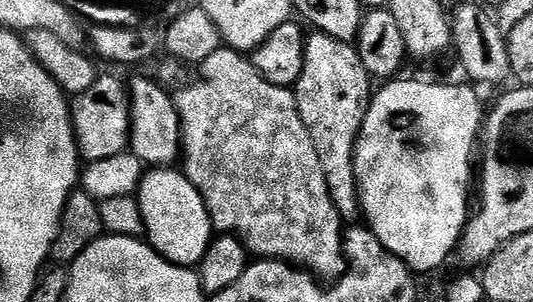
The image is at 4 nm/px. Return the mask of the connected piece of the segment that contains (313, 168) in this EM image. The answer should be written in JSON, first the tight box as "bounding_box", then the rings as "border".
{"bounding_box":[174,48,347,280],"border":[[[221,48],[217,52],[213,52],[213,56],[209,56],[209,60],[205,60],[201,64],[201,70],[203,70],[203,78],[197,79],[196,82],[189,83],[190,81],[188,81],[178,91],[180,94],[174,95],[174,100],[179,113],[181,131],[181,170],[195,185],[199,195],[203,197],[203,202],[207,205],[207,211],[211,217],[212,227],[219,234],[234,234],[246,247],[248,255],[254,256],[256,259],[290,262],[296,267],[314,274],[320,280],[342,278],[347,269],[347,260],[343,256],[345,223],[340,218],[333,200],[327,194],[325,172],[321,172],[321,160],[317,160],[317,148],[313,148],[313,140],[301,120],[301,112],[297,108],[294,93],[286,86],[269,84],[269,80],[265,80],[265,76],[261,76],[261,72],[257,72],[257,68],[251,63],[251,59],[246,53],[230,48]]]}

